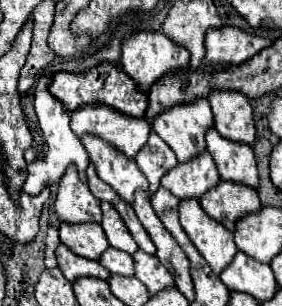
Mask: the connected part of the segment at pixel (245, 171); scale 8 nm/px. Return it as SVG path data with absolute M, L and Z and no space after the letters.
M208 128L206 146L212 154L218 172L224 180L244 182L248 186L258 184L258 170L252 148L244 142L234 142L216 132L216 128Z

